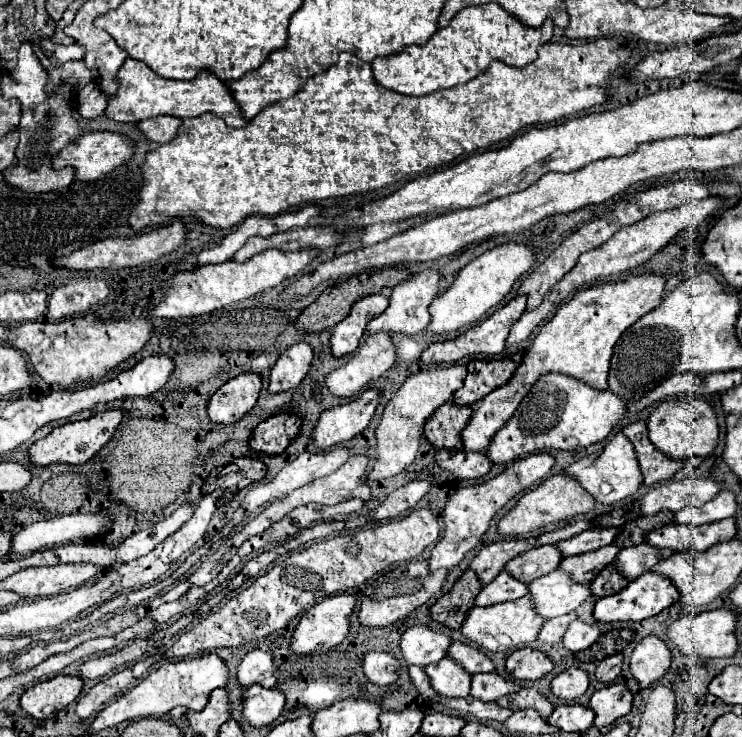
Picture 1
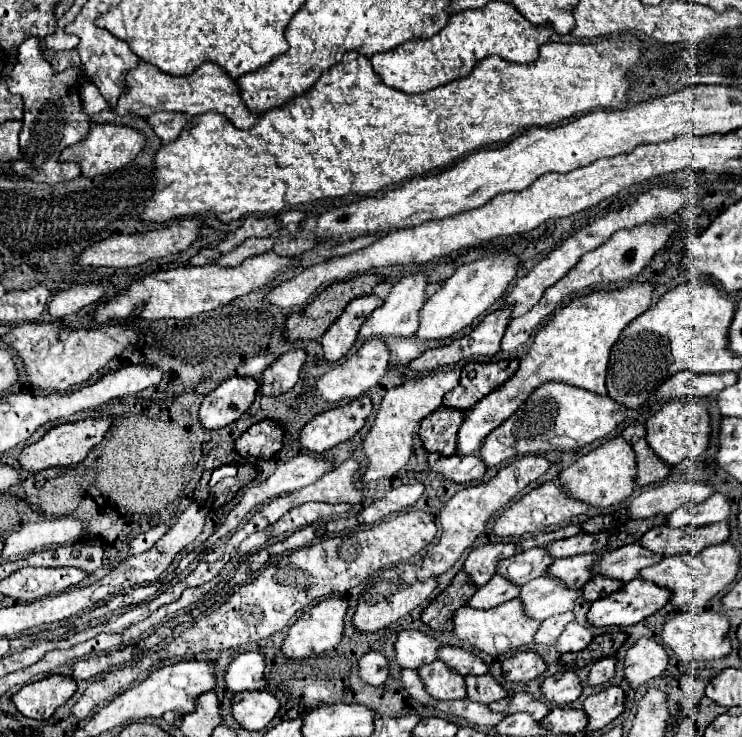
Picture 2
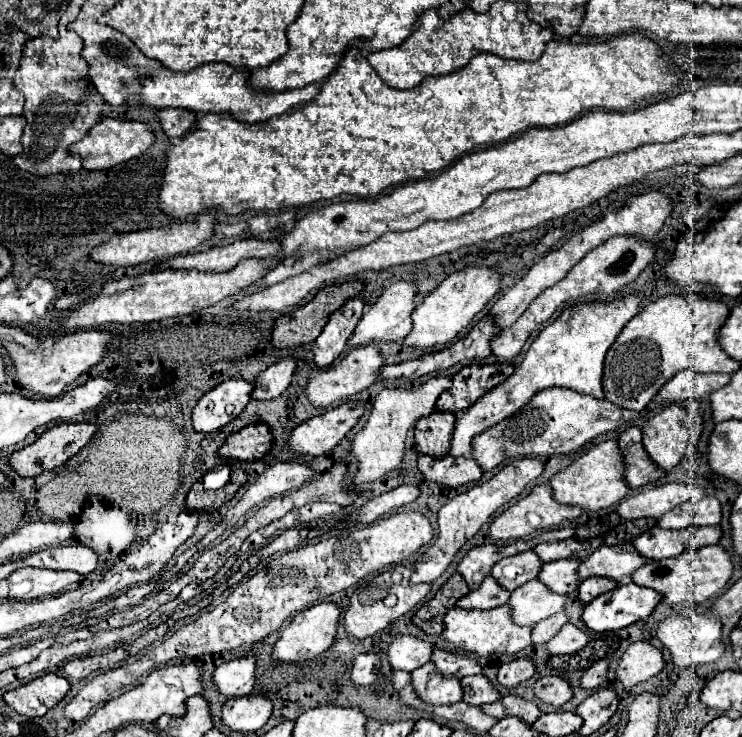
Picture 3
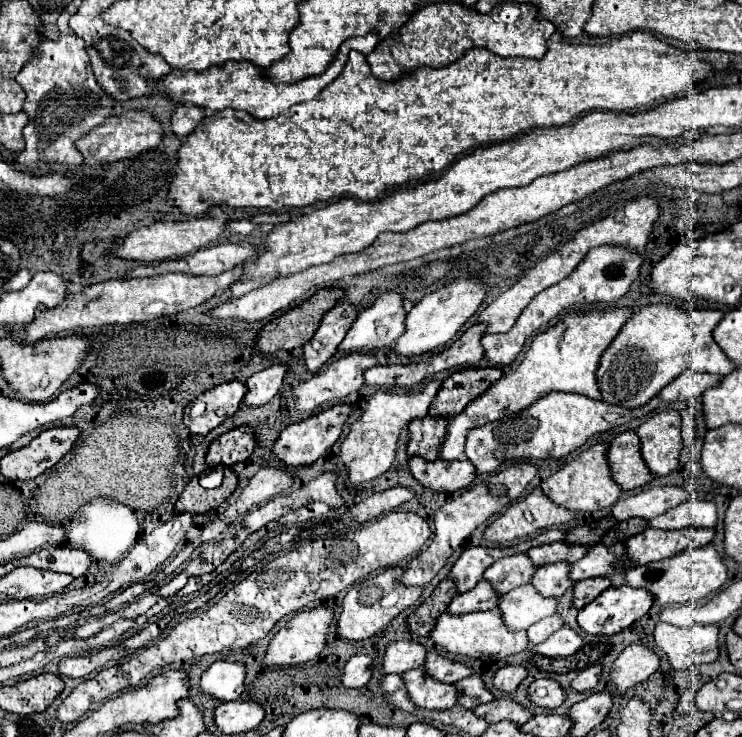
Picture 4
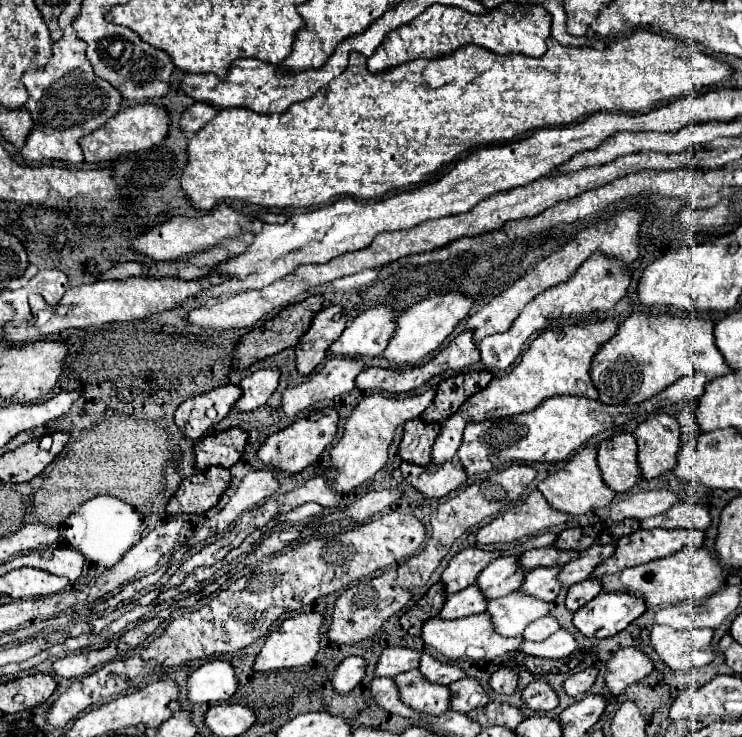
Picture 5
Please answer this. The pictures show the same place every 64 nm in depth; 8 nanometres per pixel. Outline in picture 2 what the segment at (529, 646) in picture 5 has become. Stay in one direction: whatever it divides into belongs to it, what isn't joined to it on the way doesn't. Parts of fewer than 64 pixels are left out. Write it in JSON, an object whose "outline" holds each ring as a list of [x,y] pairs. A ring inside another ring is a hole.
{"outline":[[[572,622],[558,638],[556,646],[560,652],[578,652],[578,650],[584,650],[592,642],[592,638],[594,638],[594,632],[590,628],[580,626],[578,622]]]}

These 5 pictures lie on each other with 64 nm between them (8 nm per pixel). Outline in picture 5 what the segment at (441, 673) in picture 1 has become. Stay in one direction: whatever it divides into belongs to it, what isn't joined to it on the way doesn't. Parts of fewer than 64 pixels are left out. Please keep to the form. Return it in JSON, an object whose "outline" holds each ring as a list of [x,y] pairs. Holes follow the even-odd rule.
{"outline":[[[408,670],[396,676],[396,686],[400,690],[400,698],[404,704],[418,712],[428,714],[444,714],[450,704],[448,686],[430,684],[420,676],[420,670]]]}

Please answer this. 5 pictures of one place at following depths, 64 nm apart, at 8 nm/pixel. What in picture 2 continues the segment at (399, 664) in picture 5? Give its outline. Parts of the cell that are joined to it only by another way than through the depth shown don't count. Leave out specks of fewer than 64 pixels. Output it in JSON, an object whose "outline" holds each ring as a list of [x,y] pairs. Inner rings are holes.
{"outline":[[[404,630],[396,640],[396,662],[402,668],[420,668],[436,660],[440,646],[442,642],[420,630]]]}

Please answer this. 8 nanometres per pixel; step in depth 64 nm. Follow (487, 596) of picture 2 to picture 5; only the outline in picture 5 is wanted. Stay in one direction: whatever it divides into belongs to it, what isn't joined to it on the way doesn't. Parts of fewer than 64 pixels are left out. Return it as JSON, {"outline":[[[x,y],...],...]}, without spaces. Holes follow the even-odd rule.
{"outline":[[[472,584],[470,588],[448,596],[448,600],[440,612],[440,618],[456,620],[460,616],[464,618],[464,616],[480,614],[480,612],[486,612],[486,606],[488,606],[488,600],[480,592],[480,588],[476,584]]]}

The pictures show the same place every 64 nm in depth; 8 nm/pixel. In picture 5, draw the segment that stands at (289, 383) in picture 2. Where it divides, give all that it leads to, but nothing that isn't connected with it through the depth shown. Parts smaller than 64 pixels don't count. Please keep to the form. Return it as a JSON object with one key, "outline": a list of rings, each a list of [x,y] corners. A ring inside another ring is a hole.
{"outline":[[[276,368],[258,370],[258,372],[246,376],[240,382],[242,398],[236,402],[234,410],[248,412],[248,410],[254,410],[258,406],[264,406],[266,400],[276,392],[278,380],[280,380],[280,370],[276,370]]]}

